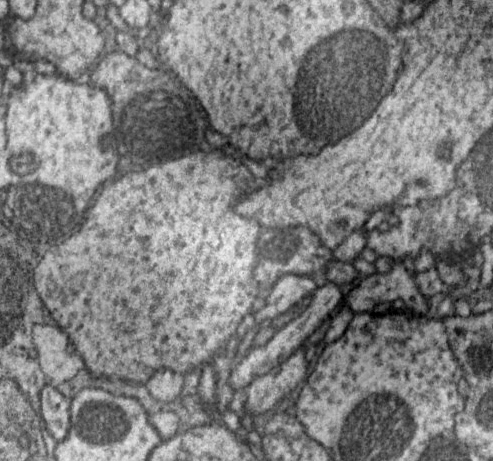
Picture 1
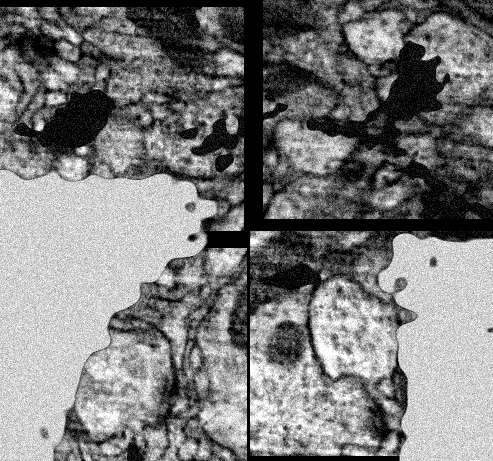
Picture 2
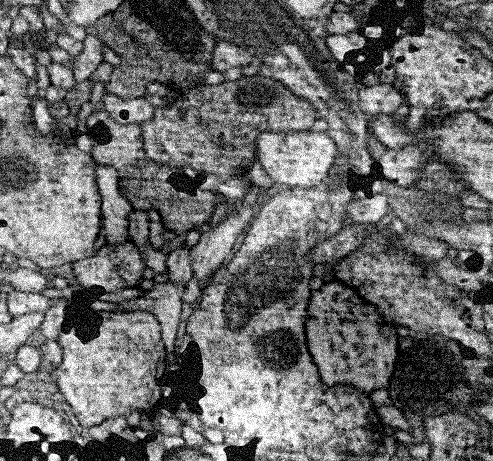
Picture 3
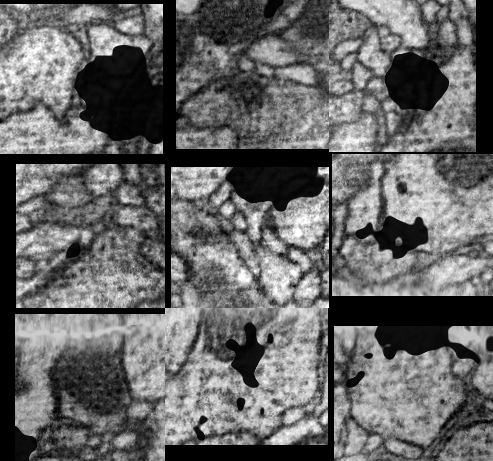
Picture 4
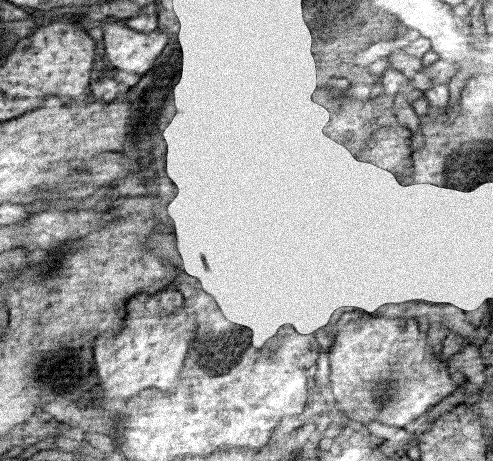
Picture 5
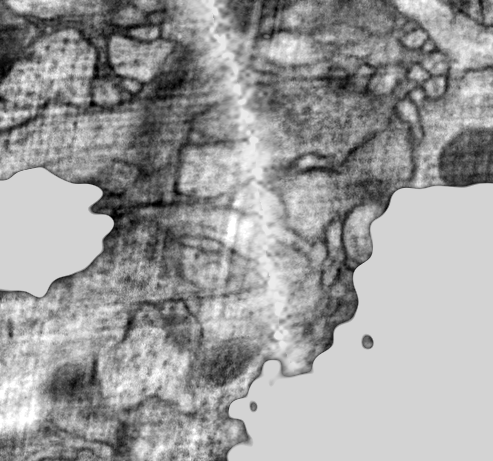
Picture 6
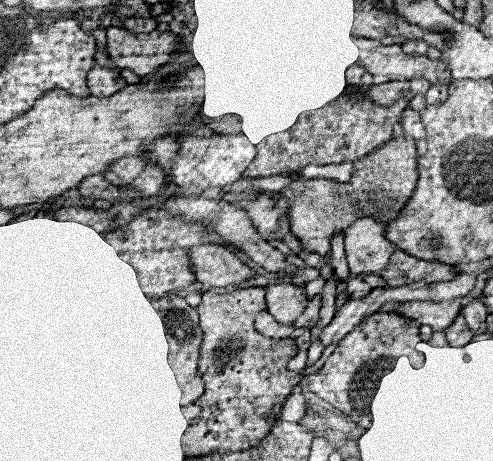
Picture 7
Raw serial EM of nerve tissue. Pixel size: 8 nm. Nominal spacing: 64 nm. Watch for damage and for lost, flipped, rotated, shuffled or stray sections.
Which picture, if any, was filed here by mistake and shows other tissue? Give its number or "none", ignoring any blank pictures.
1

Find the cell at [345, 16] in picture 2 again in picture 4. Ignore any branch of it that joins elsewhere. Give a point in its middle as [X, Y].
[134, 27]

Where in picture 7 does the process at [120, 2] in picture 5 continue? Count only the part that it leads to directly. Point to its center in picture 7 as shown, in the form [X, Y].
[134, 6]

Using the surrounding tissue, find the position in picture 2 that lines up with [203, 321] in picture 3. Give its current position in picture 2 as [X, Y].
[211, 338]

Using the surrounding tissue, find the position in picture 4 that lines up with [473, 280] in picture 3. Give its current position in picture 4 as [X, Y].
[22, 289]

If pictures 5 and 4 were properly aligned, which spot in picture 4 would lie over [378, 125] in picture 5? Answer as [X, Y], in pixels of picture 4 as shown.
[347, 122]

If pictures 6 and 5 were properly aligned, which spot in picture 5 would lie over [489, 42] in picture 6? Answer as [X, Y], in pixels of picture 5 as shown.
[491, 51]

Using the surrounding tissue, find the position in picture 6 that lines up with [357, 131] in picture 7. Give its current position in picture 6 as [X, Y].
[355, 122]

